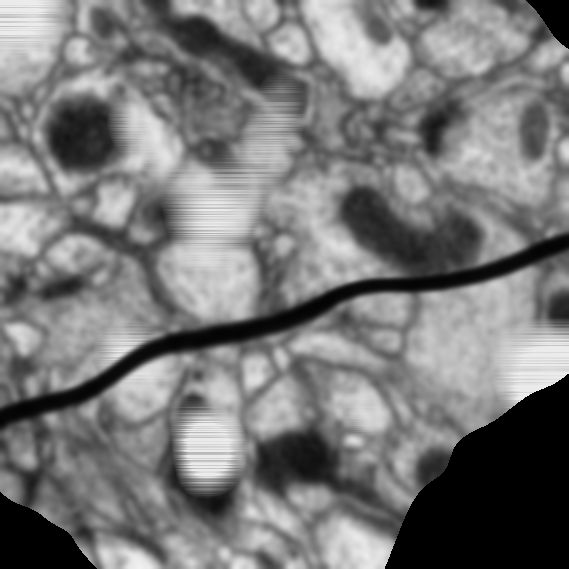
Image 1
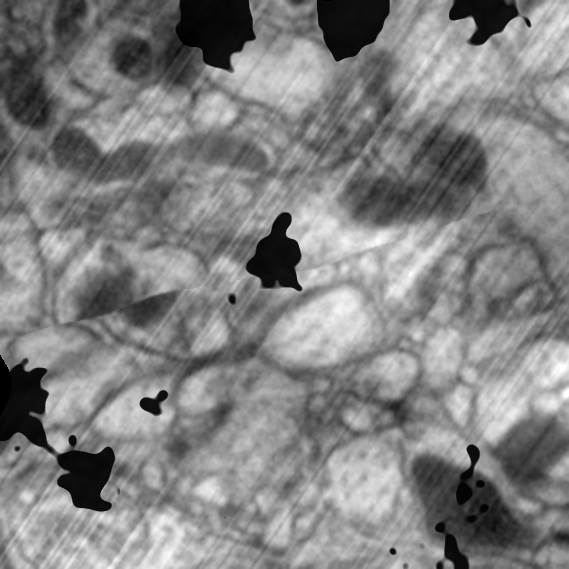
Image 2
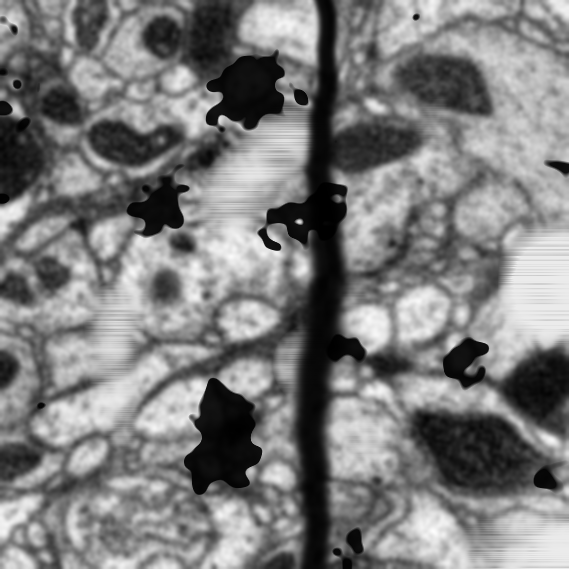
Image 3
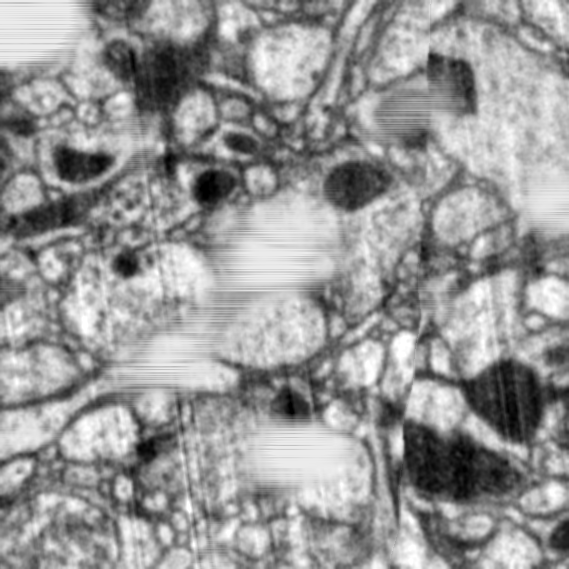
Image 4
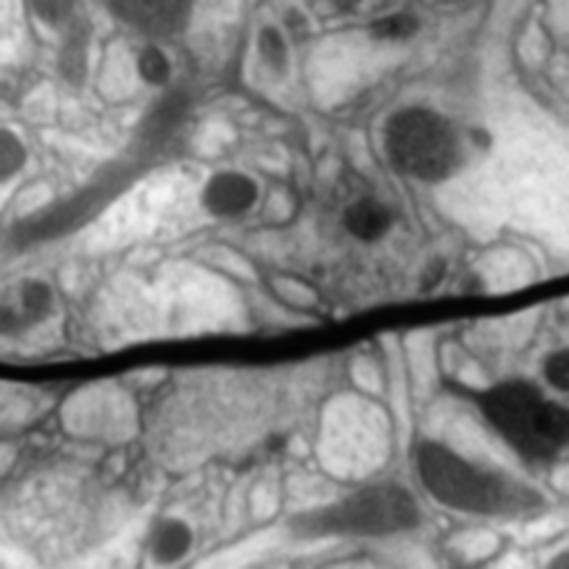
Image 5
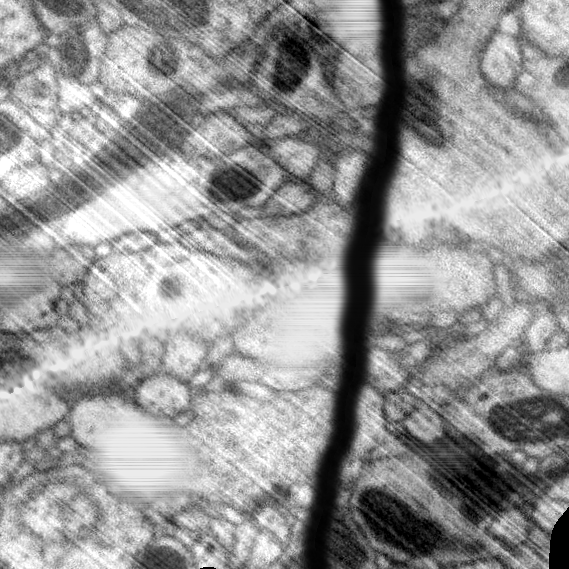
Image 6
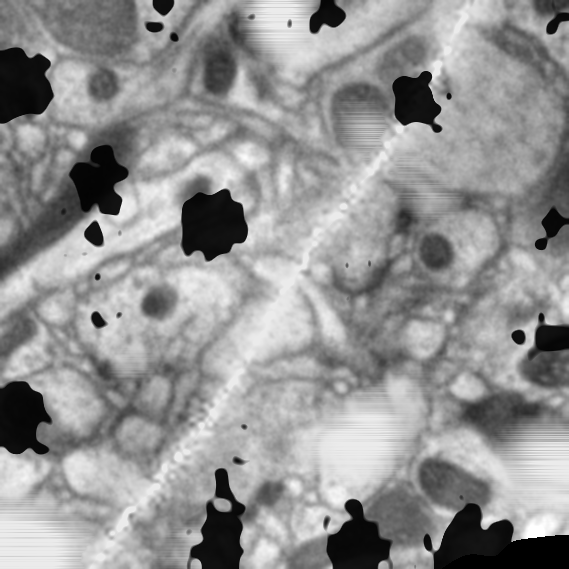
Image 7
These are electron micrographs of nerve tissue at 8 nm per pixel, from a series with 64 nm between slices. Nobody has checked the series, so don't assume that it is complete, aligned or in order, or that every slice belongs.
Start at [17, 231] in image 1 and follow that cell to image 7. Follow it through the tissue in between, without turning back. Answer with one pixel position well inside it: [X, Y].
[104, 475]

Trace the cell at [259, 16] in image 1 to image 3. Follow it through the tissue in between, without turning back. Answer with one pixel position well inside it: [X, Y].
[179, 78]

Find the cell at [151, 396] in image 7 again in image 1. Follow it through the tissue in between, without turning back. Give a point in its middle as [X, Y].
[115, 200]

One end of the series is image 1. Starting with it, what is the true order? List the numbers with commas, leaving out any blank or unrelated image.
1, 2, 3, 4, 5, 6, 7

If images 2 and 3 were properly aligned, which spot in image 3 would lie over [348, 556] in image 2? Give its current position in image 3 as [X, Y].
[357, 515]

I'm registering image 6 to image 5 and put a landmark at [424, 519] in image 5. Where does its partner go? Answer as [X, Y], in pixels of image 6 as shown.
[362, 557]

